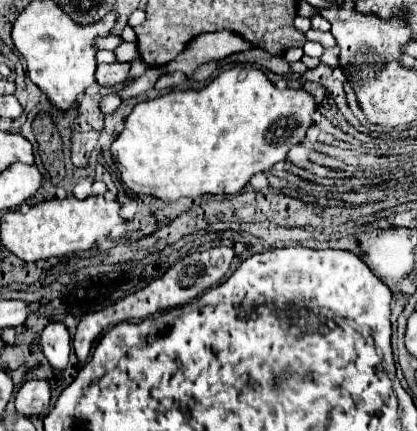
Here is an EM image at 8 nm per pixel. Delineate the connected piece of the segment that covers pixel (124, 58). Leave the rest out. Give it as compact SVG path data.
M121 43L119 47L117 47L117 61L118 62L131 62L133 59L137 59L137 45L135 43Z

